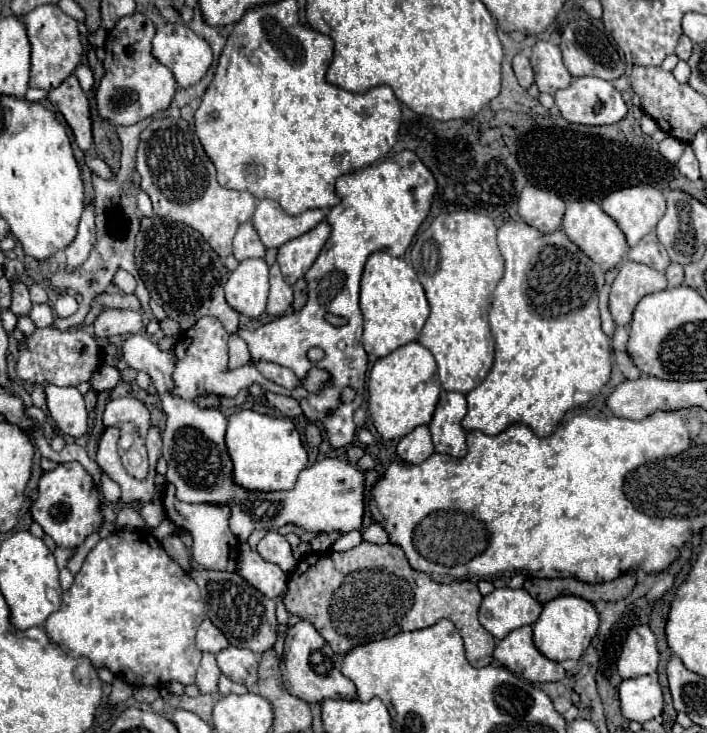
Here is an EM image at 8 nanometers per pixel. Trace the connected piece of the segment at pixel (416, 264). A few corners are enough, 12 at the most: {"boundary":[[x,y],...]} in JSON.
{"boundary":[[439,215],[399,257],[431,315],[417,341],[469,393],[495,343],[503,277],[487,215]]}

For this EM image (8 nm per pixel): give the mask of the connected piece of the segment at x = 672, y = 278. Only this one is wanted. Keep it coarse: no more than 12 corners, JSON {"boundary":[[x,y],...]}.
{"boundary":[[679,263],[667,267],[669,287],[683,285],[683,267]]}

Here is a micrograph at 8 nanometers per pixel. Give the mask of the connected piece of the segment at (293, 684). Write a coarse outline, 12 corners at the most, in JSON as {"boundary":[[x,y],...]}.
{"boundary":[[307,621],[285,637],[285,689],[353,699],[343,657]]}

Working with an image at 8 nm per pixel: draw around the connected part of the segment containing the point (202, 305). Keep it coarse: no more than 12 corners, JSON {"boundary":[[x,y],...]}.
{"boundary":[[143,217],[135,263],[151,299],[181,325],[239,313],[229,271],[201,233]]}

